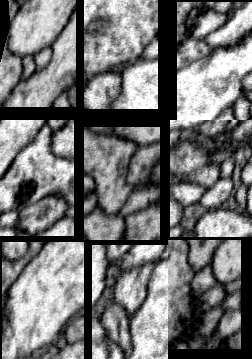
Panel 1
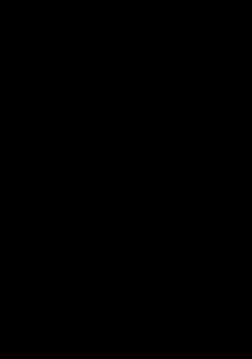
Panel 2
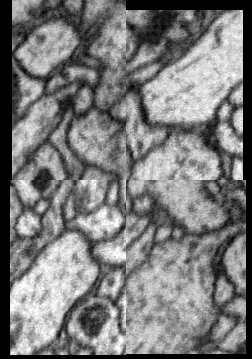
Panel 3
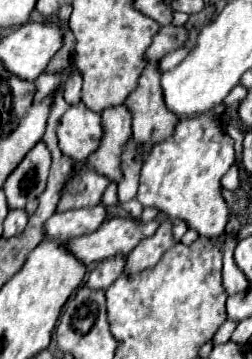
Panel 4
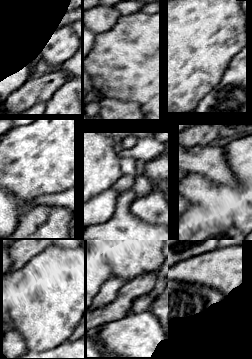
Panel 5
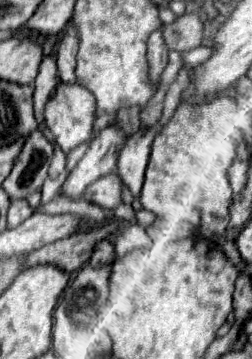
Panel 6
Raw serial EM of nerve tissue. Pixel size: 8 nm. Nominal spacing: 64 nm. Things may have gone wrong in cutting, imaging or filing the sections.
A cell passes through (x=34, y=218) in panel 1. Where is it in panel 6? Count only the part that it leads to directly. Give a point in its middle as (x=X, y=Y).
(x=105, y=193)

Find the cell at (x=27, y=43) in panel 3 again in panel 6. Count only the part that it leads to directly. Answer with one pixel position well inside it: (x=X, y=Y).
(x=16, y=60)

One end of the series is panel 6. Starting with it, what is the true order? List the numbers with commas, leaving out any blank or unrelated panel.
6, 5, 4, 3, 1

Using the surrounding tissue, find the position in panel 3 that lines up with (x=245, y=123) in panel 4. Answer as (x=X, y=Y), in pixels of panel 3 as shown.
(x=237, y=136)

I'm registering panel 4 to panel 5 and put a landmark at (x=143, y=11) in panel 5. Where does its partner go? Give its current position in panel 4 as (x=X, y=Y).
(x=216, y=335)

